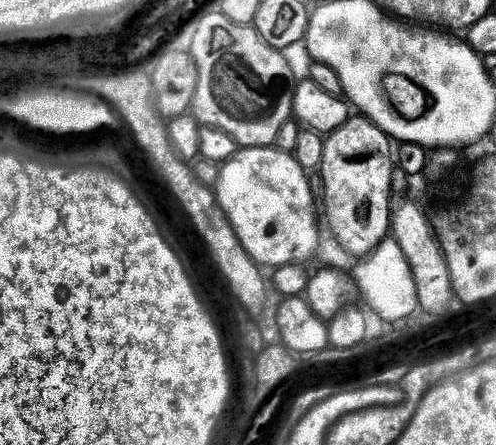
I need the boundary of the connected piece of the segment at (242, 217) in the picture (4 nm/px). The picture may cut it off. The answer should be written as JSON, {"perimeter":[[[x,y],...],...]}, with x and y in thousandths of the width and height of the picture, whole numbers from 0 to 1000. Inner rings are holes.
{"perimeter":[[[556,328],[542,333],[488,333],[480,348],[458,360],[454,369],[446,371],[440,396],[440,413],[435,411],[435,438],[440,454],[448,470],[454,472],[456,485],[464,494],[464,506],[476,517],[476,526],[484,535],[484,544],[492,553],[492,562],[500,562],[500,571],[524,598],[534,598],[538,604],[550,607],[573,598],[575,593],[607,593],[615,596],[617,584],[625,584],[641,566],[641,494],[633,488],[633,431],[625,425],[627,398],[621,393],[605,371],[593,362],[591,348],[583,342],[569,342]]]}

